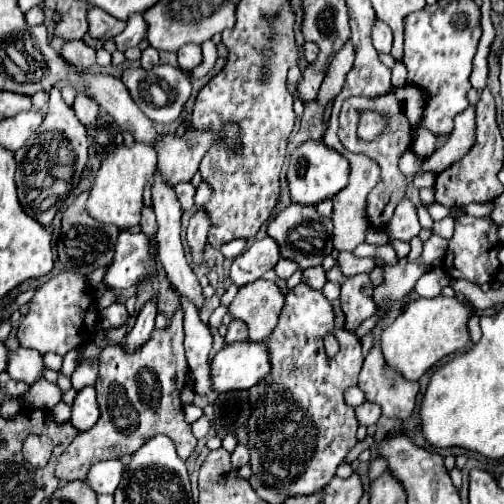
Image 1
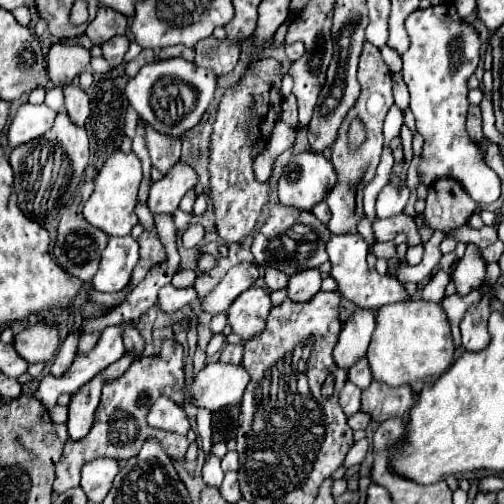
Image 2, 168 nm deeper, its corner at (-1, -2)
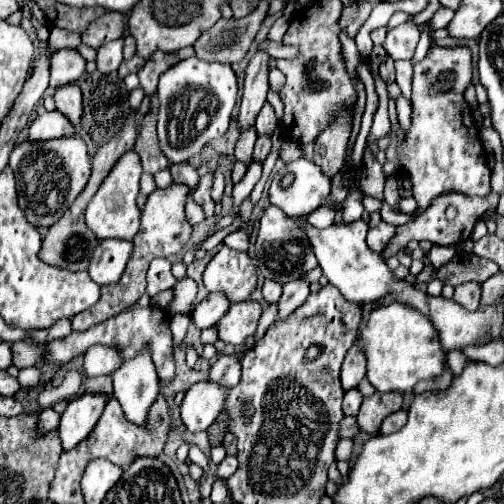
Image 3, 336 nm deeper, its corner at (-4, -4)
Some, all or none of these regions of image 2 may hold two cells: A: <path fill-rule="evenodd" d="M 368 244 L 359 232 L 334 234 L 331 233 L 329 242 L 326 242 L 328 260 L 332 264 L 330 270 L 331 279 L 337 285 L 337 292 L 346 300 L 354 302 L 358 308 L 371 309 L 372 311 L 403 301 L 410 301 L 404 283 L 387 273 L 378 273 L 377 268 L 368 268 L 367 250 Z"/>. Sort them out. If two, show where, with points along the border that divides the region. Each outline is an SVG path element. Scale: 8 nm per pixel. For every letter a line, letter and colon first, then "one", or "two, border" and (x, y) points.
A: one

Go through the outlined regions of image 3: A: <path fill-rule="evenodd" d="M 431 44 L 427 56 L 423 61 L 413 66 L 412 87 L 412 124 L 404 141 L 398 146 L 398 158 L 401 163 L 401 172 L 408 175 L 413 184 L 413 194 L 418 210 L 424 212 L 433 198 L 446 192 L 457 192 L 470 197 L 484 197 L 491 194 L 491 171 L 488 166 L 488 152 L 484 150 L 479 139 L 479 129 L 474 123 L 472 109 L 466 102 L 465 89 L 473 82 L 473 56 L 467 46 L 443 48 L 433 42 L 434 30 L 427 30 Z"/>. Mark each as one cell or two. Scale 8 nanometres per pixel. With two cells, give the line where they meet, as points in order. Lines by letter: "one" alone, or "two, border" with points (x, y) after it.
A: one

